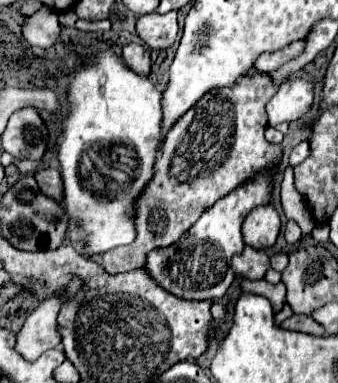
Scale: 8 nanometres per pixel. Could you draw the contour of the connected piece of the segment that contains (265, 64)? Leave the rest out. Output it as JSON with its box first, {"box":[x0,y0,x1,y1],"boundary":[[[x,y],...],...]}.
{"box":[254,41,304,73],"boundary":[[[294,41],[292,45],[286,45],[286,47],[284,47],[284,49],[280,49],[280,51],[262,53],[262,55],[256,59],[254,69],[256,69],[256,71],[270,73],[270,71],[278,69],[280,65],[288,63],[290,59],[294,59],[296,55],[300,55],[300,51],[302,51],[302,49],[304,49],[304,43],[302,43],[302,41]]]}

